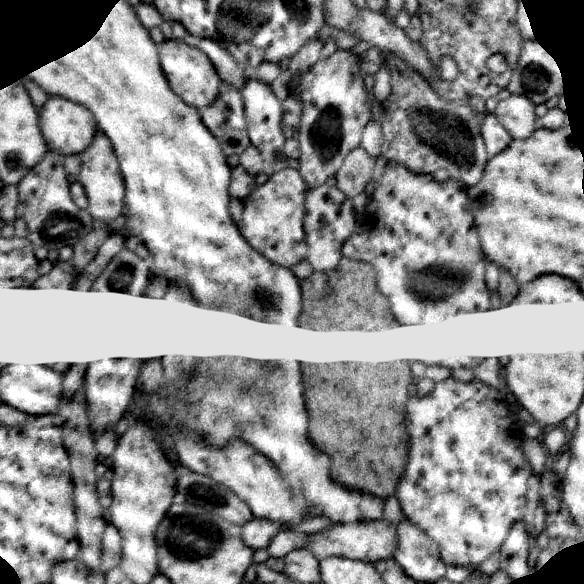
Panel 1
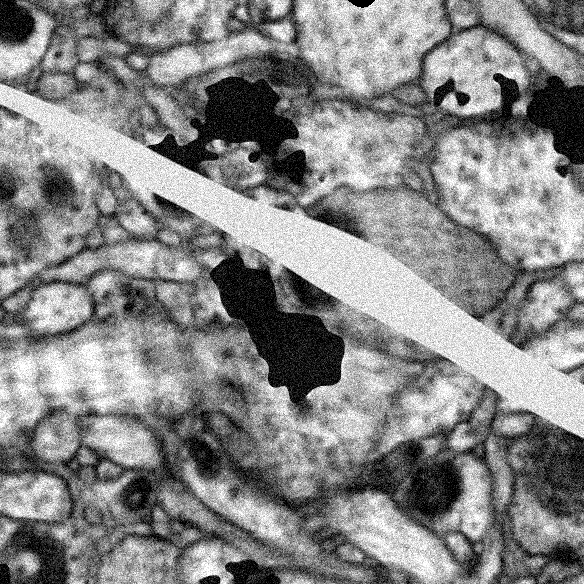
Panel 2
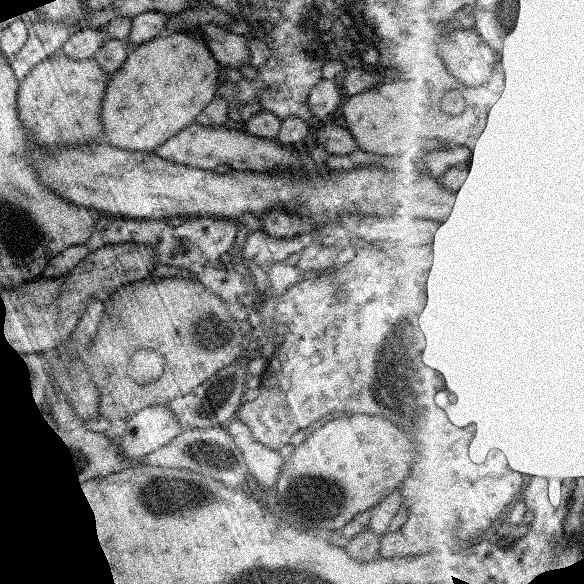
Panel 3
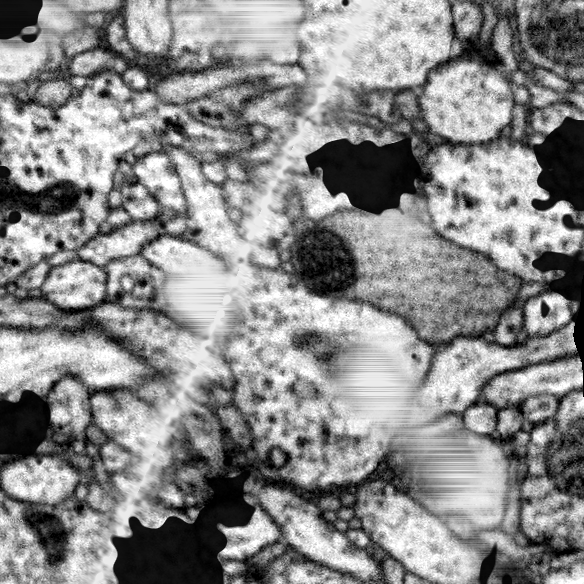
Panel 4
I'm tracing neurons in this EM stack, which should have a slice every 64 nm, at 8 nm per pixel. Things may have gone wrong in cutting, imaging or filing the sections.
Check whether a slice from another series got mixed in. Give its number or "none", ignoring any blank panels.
3

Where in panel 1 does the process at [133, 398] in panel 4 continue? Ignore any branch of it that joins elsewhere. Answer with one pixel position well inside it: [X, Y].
[100, 175]

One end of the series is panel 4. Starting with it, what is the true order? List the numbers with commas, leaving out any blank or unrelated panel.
4, 2, 1

